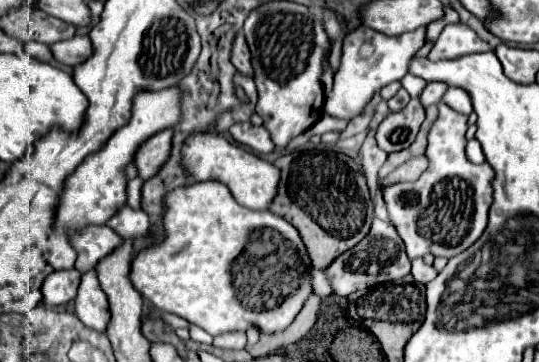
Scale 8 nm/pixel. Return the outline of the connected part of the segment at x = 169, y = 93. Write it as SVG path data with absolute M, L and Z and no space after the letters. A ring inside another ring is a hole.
M169 88L161 92L141 92L137 94L133 102L133 116L131 122L123 128L119 128L107 144L93 156L89 156L75 174L71 174L65 182L65 192L61 198L61 204L57 208L57 224L55 224L55 234L49 238L47 246L47 260L55 270L69 270L75 264L77 252L71 248L69 238L65 234L67 228L83 228L87 224L105 224L117 208L125 204L125 174L123 168L133 160L133 148L141 146L149 134L155 134L157 130L171 128L173 122L181 116L181 106L179 106L179 88Z

